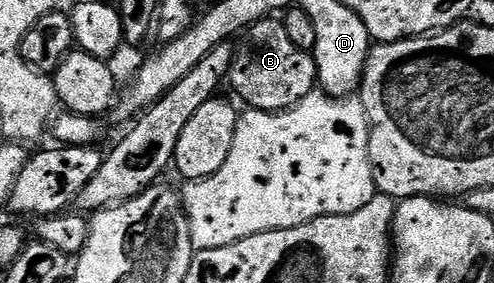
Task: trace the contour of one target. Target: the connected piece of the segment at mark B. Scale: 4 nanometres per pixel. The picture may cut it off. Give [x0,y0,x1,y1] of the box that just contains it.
[228,20,318,113]

